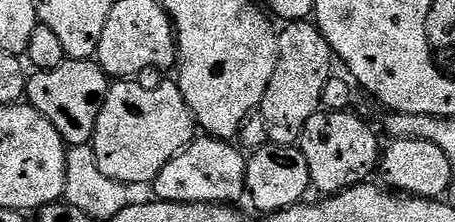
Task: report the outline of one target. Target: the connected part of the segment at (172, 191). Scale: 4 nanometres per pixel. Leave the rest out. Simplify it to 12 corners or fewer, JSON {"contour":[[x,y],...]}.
{"contour":[[195,138],[160,169],[164,203],[237,204],[247,156]]}

